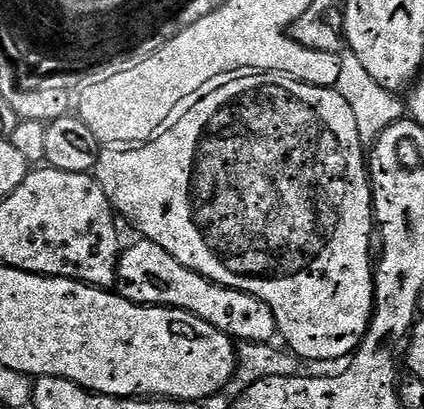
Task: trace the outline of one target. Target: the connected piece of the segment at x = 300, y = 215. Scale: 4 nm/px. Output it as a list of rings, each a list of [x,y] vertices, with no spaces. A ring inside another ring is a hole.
[[[246,79],[244,83],[232,83],[231,89],[224,90],[218,97],[209,100],[199,113],[193,113],[187,126],[182,130],[174,133],[174,137],[169,135],[159,135],[156,138],[139,145],[129,146],[127,149],[117,149],[115,146],[108,145],[101,150],[100,160],[94,172],[96,179],[102,185],[102,189],[106,193],[106,197],[111,201],[112,206],[116,208],[117,216],[129,219],[138,230],[141,231],[143,238],[150,243],[156,243],[162,249],[166,249],[166,253],[170,253],[170,257],[174,257],[182,265],[186,265],[186,269],[190,269],[194,273],[198,273],[204,279],[209,279],[211,283],[221,283],[224,287],[230,289],[238,289],[244,291],[247,295],[258,297],[264,303],[270,305],[270,309],[276,318],[276,327],[279,334],[284,335],[283,342],[286,344],[287,350],[291,351],[297,359],[307,361],[313,359],[316,363],[328,363],[331,359],[347,360],[353,353],[361,350],[360,343],[370,331],[372,322],[372,312],[374,310],[374,300],[376,297],[376,284],[374,282],[374,263],[372,267],[372,235],[374,239],[374,212],[372,210],[372,180],[370,178],[370,163],[366,158],[366,143],[361,139],[358,133],[358,121],[354,119],[354,112],[350,110],[350,105],[346,105],[346,97],[342,97],[339,91],[331,87],[315,87],[309,83],[288,83],[285,79]]]

